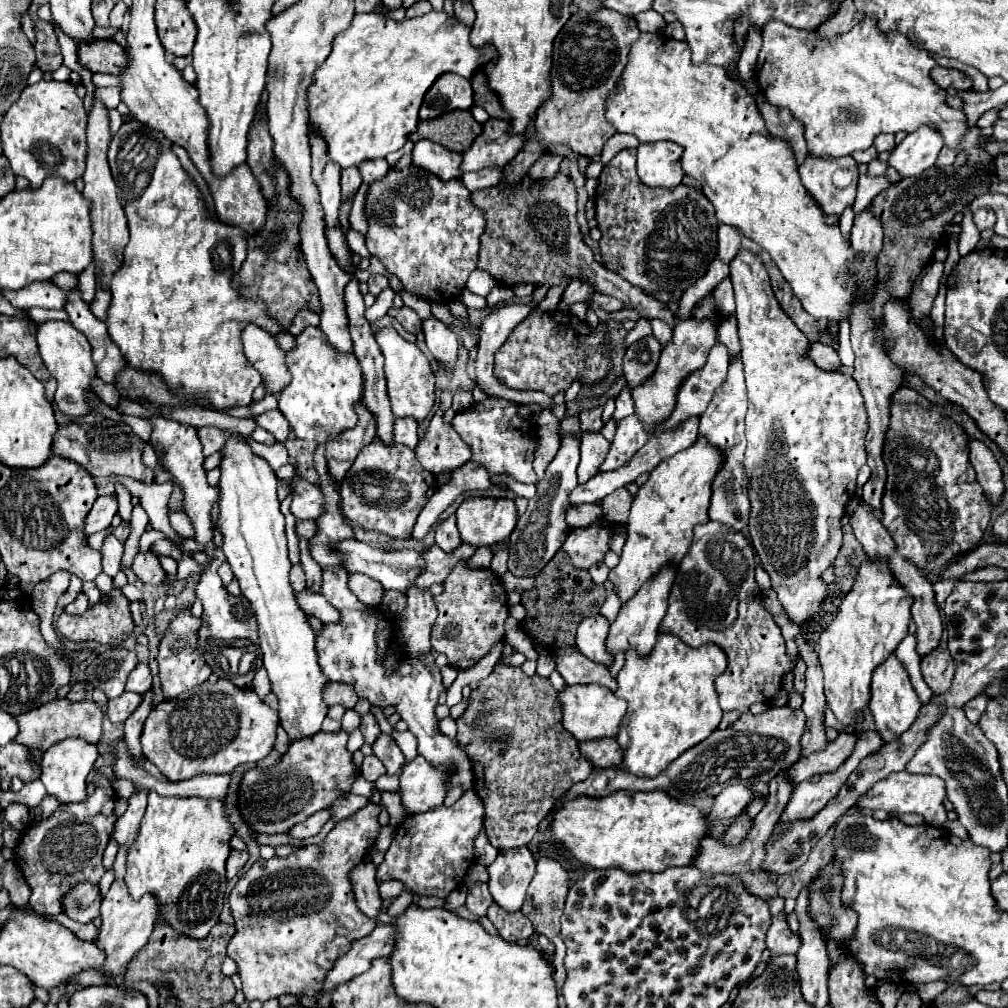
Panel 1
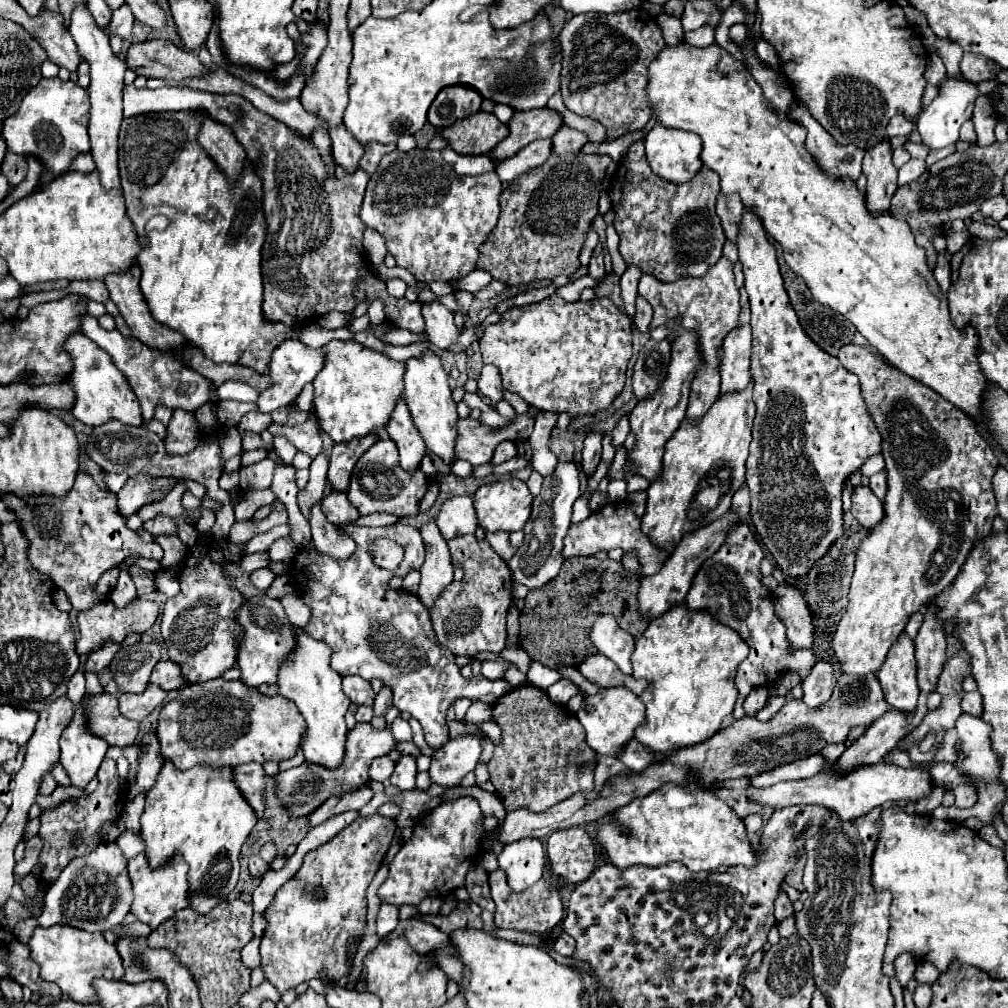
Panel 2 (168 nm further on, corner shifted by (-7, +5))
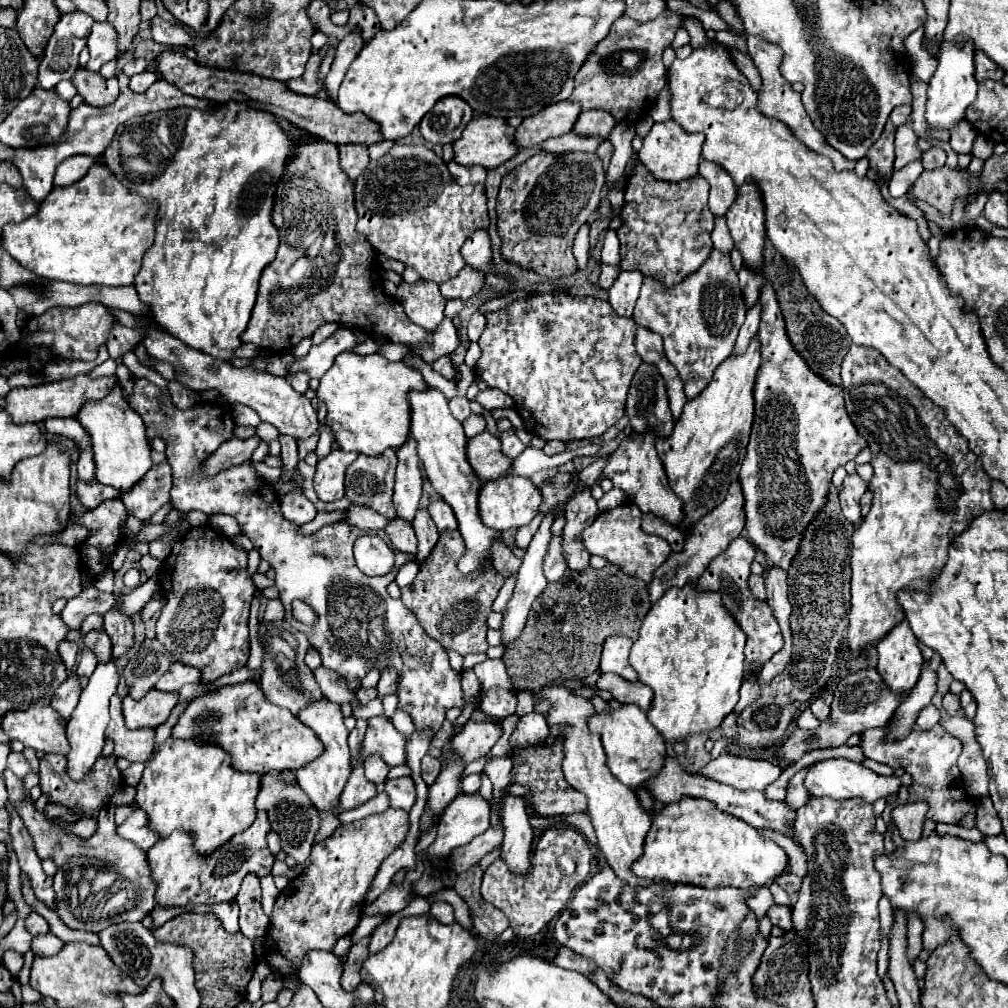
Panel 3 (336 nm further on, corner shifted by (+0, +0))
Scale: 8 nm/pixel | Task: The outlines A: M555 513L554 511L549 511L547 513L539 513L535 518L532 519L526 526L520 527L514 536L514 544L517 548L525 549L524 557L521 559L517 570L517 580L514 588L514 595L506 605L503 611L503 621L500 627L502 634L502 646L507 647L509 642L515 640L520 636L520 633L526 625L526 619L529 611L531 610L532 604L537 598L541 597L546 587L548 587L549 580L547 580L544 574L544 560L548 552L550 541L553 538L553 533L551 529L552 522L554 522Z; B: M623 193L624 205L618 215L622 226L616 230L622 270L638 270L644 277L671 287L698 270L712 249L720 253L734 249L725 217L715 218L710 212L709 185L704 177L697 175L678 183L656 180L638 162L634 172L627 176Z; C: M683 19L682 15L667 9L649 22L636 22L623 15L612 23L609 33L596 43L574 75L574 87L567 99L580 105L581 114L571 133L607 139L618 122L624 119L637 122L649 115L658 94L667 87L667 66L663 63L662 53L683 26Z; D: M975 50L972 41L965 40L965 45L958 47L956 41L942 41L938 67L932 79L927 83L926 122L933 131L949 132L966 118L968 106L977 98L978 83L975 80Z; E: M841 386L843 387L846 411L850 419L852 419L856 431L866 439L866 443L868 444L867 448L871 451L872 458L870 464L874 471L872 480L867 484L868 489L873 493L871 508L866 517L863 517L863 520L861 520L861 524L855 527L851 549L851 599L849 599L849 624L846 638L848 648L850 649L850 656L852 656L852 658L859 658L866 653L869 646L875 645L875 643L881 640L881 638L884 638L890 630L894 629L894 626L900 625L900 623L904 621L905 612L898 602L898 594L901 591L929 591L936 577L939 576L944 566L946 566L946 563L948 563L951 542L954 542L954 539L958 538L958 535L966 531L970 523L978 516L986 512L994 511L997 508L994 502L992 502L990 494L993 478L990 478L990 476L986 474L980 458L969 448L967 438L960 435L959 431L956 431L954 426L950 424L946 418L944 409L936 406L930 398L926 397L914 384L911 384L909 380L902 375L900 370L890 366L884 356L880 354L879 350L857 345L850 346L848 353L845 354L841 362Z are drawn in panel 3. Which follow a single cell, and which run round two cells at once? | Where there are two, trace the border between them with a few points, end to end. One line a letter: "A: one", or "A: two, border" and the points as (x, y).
A: two, border (542, 514), (539, 523), (530, 537), (530, 541), (524, 548)
B: two, border (715, 218), (714, 227), (710, 234), (713, 248)
C: two, border (581, 112), (588, 109), (603, 109), (616, 123)
D: one
E: one

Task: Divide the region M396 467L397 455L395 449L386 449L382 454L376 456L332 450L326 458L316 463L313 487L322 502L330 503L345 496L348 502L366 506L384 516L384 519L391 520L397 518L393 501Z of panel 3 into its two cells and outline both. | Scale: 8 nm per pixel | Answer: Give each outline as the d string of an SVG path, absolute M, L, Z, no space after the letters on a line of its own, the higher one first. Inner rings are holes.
M386 449L382 454L368 456L359 454L348 465L345 473L345 498L352 504L366 506L384 519L397 518L395 503L393 501L393 489L395 484L395 468L397 467L397 455L395 449Z
M332 450L326 458L316 463L313 487L322 502L330 503L345 496L346 469L358 455Z

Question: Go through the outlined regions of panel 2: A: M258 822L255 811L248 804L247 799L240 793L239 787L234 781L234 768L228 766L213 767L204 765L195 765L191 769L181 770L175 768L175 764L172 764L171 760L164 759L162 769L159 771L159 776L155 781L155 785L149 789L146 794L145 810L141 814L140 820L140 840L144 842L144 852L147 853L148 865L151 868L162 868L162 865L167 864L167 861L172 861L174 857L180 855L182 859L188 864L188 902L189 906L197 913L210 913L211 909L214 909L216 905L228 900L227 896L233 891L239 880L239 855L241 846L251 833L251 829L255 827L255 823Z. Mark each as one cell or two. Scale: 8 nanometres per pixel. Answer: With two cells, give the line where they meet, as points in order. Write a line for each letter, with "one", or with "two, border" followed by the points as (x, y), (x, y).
A: one

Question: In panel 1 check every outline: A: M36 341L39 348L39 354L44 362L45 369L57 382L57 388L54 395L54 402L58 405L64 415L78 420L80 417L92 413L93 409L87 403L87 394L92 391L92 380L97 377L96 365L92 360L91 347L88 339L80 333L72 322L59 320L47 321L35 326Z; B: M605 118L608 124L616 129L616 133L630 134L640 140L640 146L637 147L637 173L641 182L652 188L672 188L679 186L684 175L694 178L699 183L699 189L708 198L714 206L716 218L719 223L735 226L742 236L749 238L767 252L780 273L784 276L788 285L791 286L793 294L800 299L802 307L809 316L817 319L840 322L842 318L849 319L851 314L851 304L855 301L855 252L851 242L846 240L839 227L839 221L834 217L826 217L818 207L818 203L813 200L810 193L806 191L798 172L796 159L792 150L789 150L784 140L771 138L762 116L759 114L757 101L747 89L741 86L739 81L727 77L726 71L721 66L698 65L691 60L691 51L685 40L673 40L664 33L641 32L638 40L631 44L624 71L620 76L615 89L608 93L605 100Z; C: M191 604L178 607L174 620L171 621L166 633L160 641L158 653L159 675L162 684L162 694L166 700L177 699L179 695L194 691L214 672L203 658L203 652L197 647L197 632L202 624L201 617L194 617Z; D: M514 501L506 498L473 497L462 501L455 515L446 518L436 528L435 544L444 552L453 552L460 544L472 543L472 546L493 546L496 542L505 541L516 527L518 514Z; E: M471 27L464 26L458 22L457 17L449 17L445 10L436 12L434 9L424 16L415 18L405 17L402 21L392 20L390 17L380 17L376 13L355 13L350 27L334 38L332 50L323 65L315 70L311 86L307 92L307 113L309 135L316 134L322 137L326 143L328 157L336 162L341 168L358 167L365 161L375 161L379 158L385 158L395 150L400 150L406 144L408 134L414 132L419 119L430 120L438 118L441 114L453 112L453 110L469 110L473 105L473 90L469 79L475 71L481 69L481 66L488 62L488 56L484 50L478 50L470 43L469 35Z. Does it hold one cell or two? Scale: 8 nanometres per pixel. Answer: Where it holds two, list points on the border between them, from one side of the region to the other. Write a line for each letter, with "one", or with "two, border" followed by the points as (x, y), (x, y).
A: one
B: two, border (641, 143), (660, 140), (677, 143), (682, 149), (679, 164), (684, 174)
C: one
D: two, border (455, 515), (457, 532), (462, 543)
E: two, border (468, 79), (452, 72), (442, 73), (423, 95), (418, 111), (419, 118)

